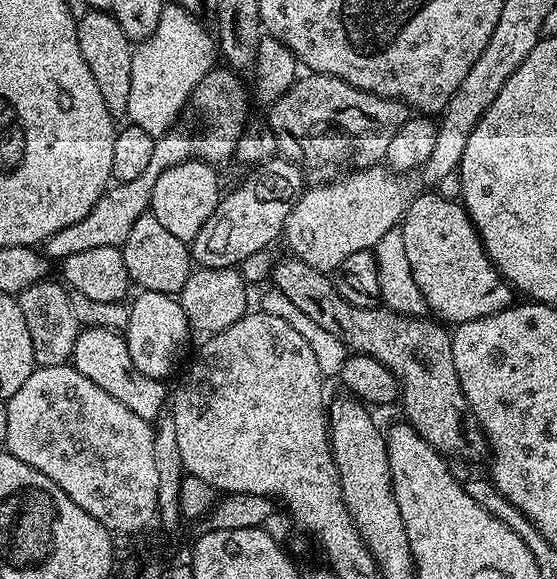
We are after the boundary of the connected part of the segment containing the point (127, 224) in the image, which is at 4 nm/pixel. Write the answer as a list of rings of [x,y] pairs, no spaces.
[[[225,66],[214,67],[212,71],[199,82],[191,97],[191,104],[201,111],[201,120],[205,125],[201,132],[177,132],[170,130],[154,139],[151,150],[151,162],[147,170],[138,178],[127,183],[116,183],[106,189],[99,202],[92,208],[91,213],[75,222],[72,226],[64,227],[54,235],[49,236],[43,245],[44,255],[51,260],[62,260],[72,254],[83,253],[100,246],[121,247],[131,234],[137,218],[148,211],[155,182],[159,182],[159,174],[163,170],[171,170],[171,166],[179,166],[188,160],[204,160],[206,164],[221,166],[224,160],[232,161],[237,151],[237,143],[244,130],[249,112],[249,100],[245,97],[245,88],[236,71]]]

